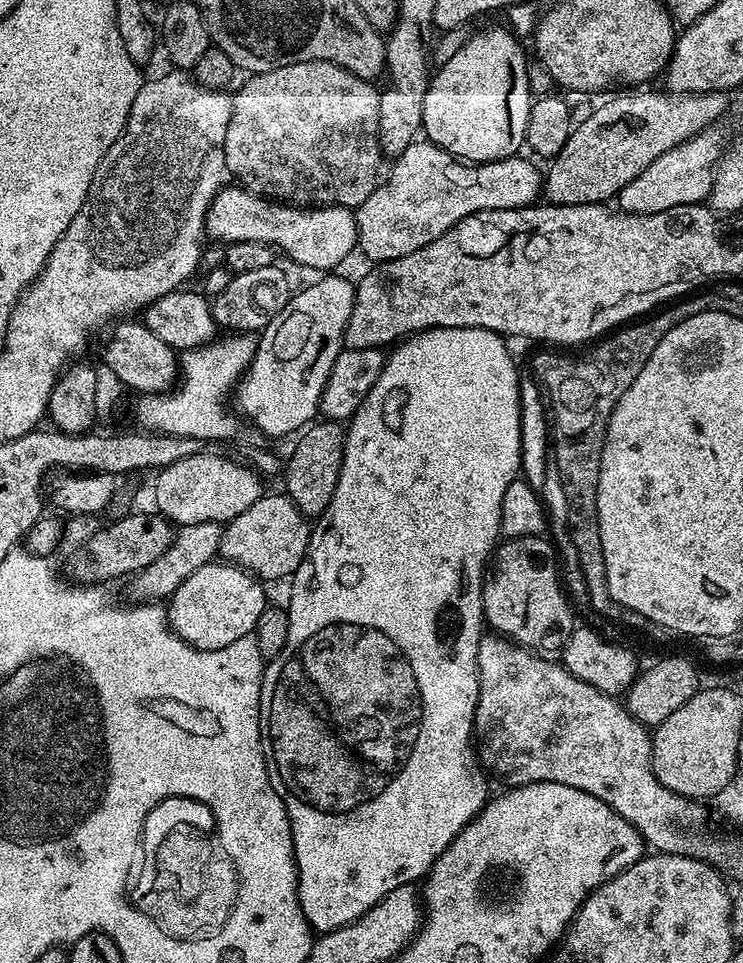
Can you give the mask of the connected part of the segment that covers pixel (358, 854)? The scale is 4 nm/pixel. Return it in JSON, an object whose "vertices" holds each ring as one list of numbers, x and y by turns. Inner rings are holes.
{"vertices":[[428,328,424,332,418,332,414,336,399,341,387,353,382,374,378,374,378,382,374,382,374,386,364,395,364,401,360,403,358,410,352,415,352,419,347,421,342,466,338,474,338,486,334,486,334,498,330,498,330,506,326,506,326,510,311,525,306,554,302,558,298,570,292,573,290,577,292,597,286,601,288,617,290,618,290,638,286,638,286,646,273,660,267,661,264,669,262,690,260,691,260,746,264,750,268,777,278,794,278,798,282,798,286,819,290,822,292,845,296,855,296,897,300,900,300,909,306,918,309,929,316,934,333,932,336,928,353,924,359,916,366,915,379,900,387,898,398,886,403,884,415,885,421,878,427,877,428,871,432,869,433,862,451,846,452,839,482,811,490,799,490,793,488,793,489,777,474,751,473,744,476,707,480,693,480,671,476,659,478,658,478,646,486,632,484,618,486,565,501,539,500,511,502,510,502,498,506,494,506,486,510,486,510,482,518,479,522,472,520,466,520,372,504,344,507,344,505,337,498,332,491,332,485,328]]}

